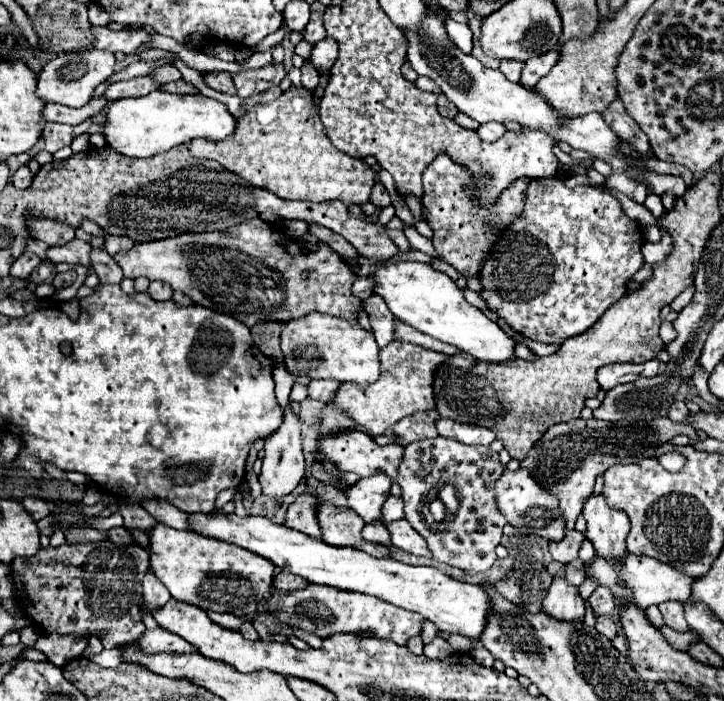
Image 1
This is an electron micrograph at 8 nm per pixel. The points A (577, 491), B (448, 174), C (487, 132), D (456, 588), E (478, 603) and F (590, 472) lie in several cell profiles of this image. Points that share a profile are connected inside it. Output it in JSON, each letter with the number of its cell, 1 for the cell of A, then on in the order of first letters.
{"A":1,"B":2,"C":3,"D":4,"E":4,"F":1}

